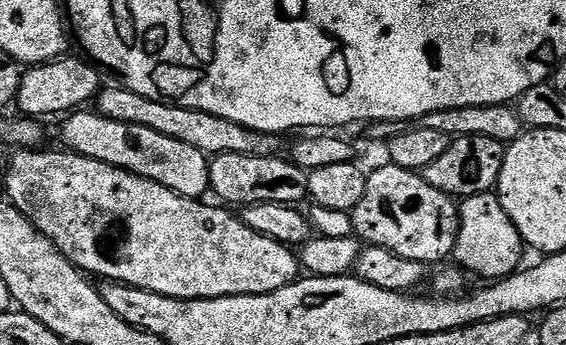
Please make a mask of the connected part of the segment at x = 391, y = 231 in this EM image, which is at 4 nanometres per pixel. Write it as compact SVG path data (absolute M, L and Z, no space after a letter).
M384 162L381 168L371 169L366 182L366 194L362 194L362 202L351 211L353 233L365 245L374 248L385 248L402 258L414 258L418 262L435 266L439 260L453 255L458 242L460 229L460 210L457 201L442 190L434 190L430 182L426 182L423 175L411 172L402 166L391 162Z

